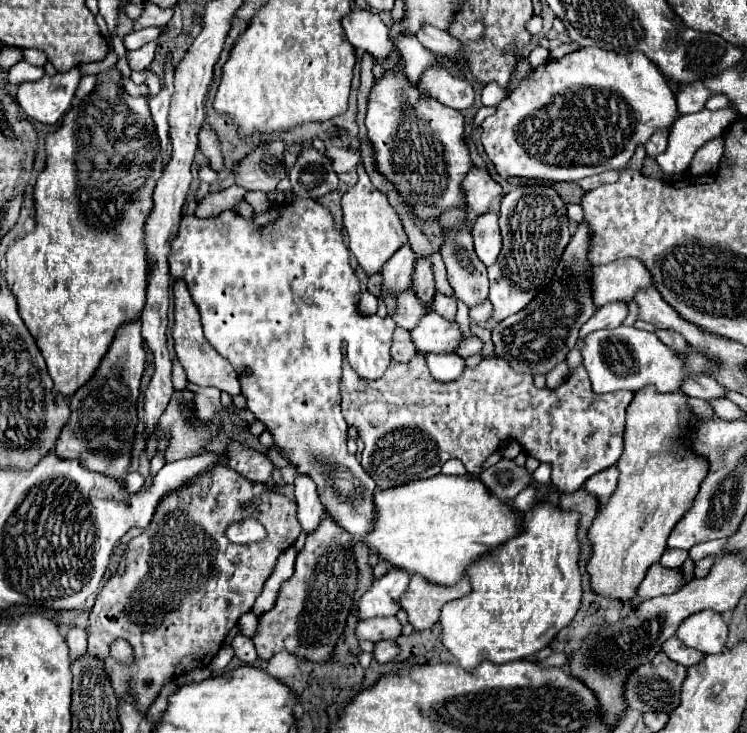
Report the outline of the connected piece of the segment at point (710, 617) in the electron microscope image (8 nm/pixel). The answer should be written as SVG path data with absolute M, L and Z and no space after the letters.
M697 612L679 626L677 638L703 654L719 654L725 650L727 624L717 612Z

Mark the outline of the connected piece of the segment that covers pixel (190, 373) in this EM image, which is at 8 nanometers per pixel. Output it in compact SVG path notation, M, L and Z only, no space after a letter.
M177 280L175 286L173 286L173 294L175 294L175 324L173 324L171 336L173 336L173 342L175 342L173 344L175 354L177 354L179 362L181 362L181 366L185 368L187 380L191 384L197 384L197 386L215 386L215 388L219 388L219 390L223 390L223 392L227 392L231 396L241 394L235 368L223 356L219 356L203 336L199 310L195 306L195 302L191 300L187 284L183 280Z

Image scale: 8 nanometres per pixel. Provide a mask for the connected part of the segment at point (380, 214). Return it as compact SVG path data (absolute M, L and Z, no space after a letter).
M363 166L357 168L357 174L359 174L359 182L341 198L343 226L349 238L349 250L359 260L359 266L371 276L375 272L381 272L383 264L407 242L407 234L401 226L395 208L387 202L387 196L371 184Z

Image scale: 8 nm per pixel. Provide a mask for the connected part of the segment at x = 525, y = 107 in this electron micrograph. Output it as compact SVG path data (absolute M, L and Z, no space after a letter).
M583 48L559 60L533 68L521 84L495 106L495 114L481 124L481 144L503 178L537 178L575 182L607 170L623 170L635 146L645 144L657 128L671 128L679 118L673 92L659 68L641 52L615 54L601 48Z

